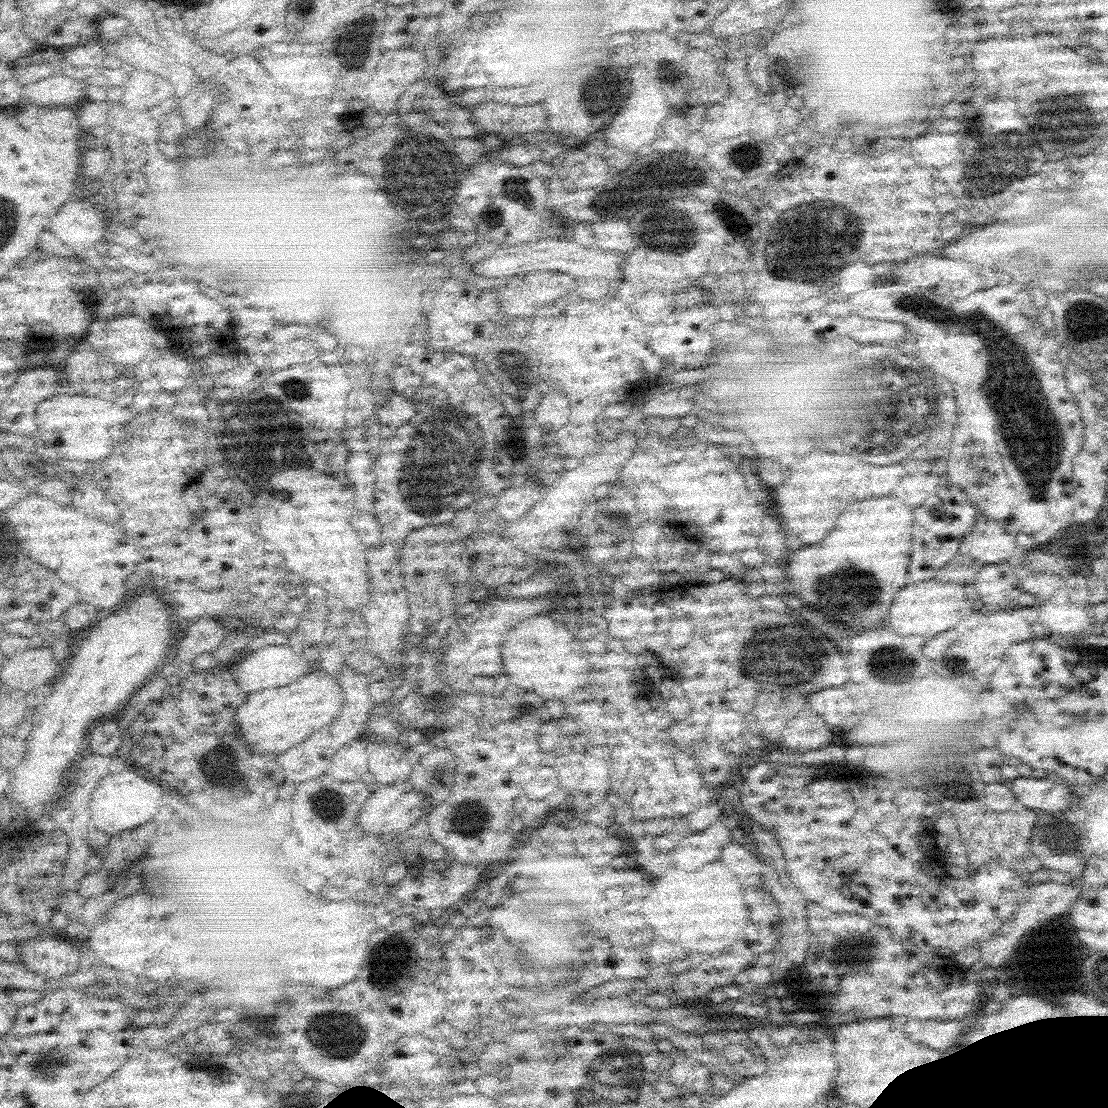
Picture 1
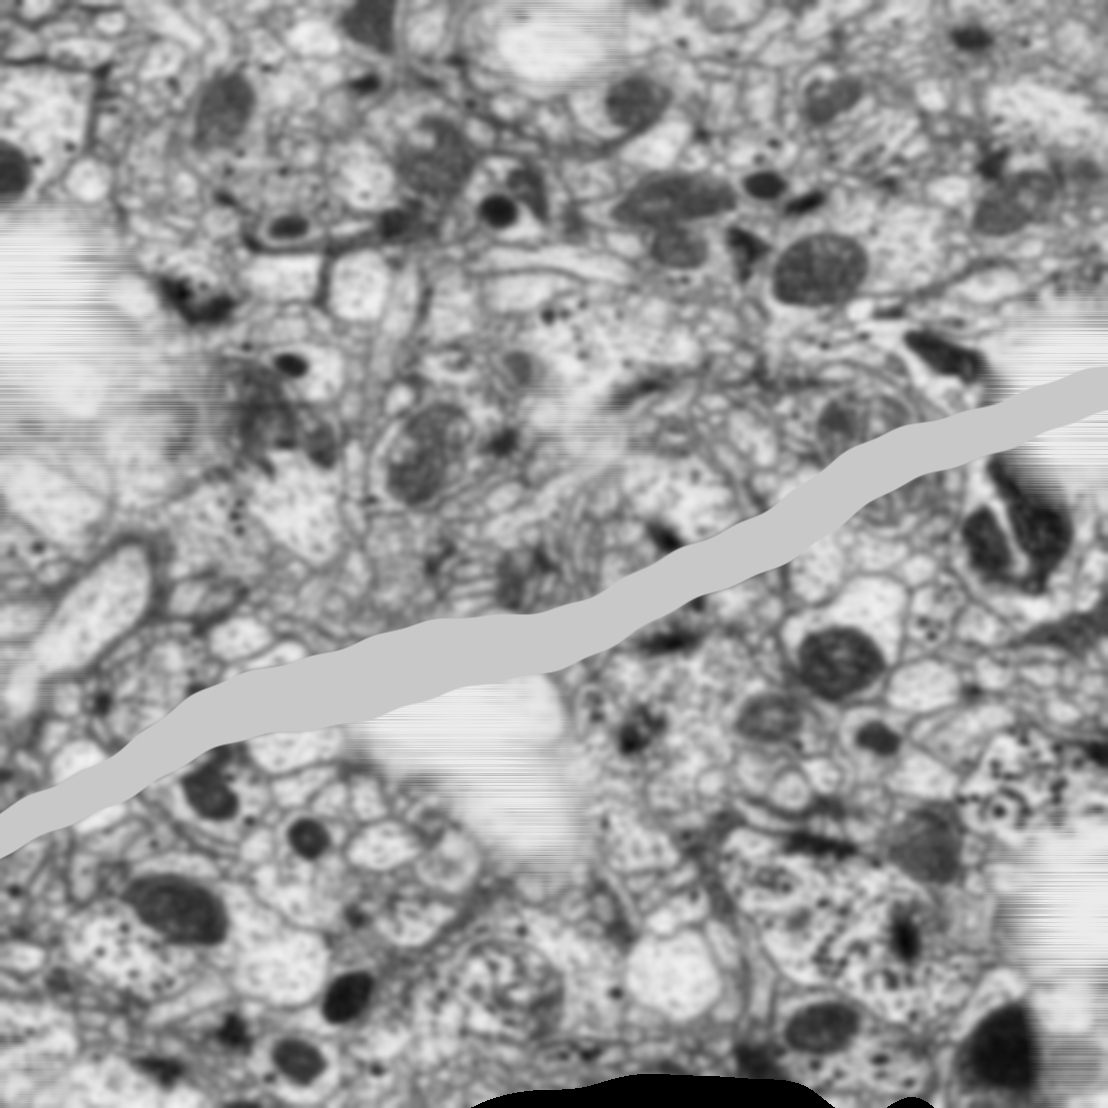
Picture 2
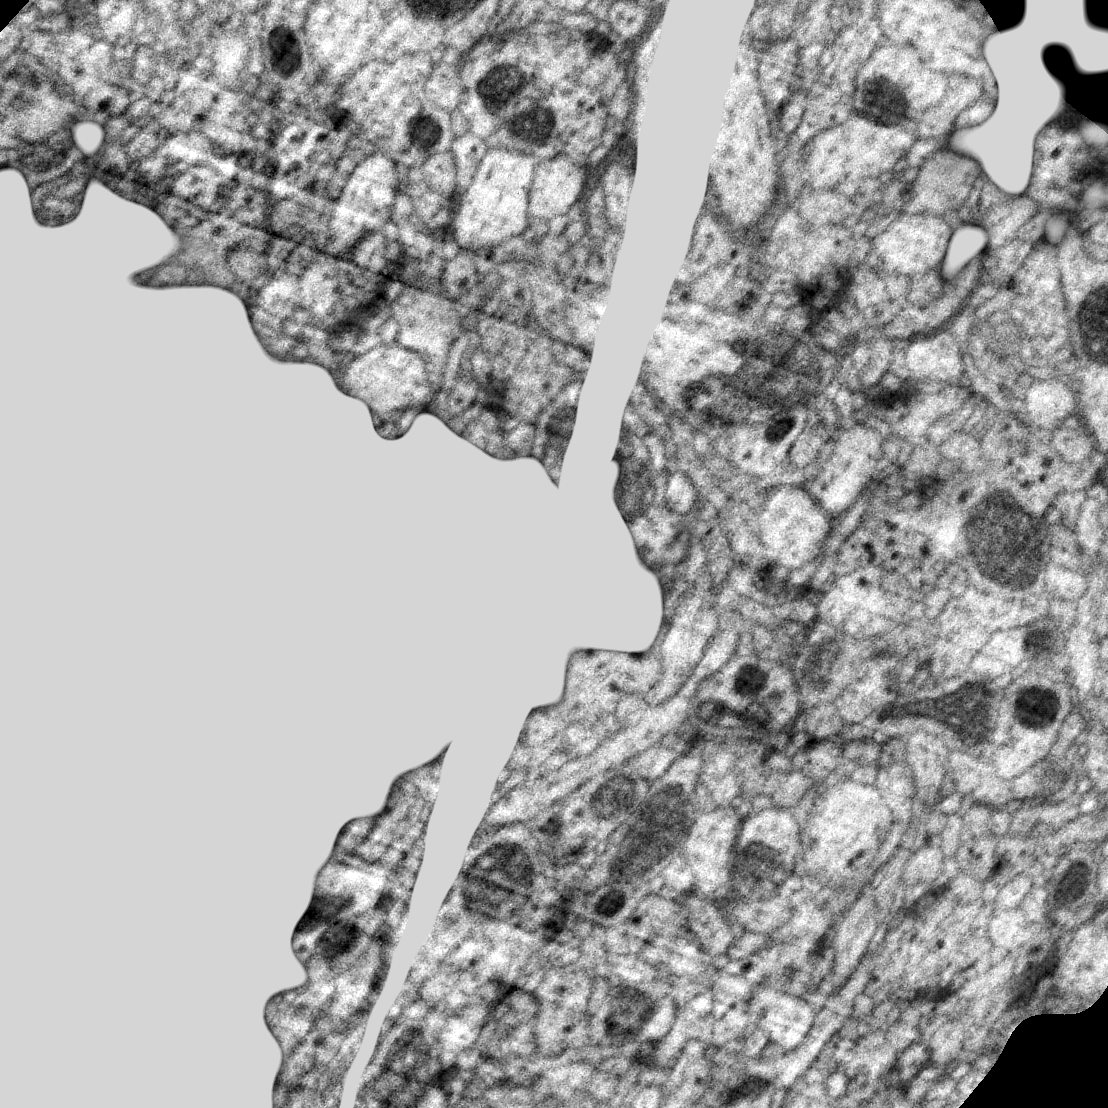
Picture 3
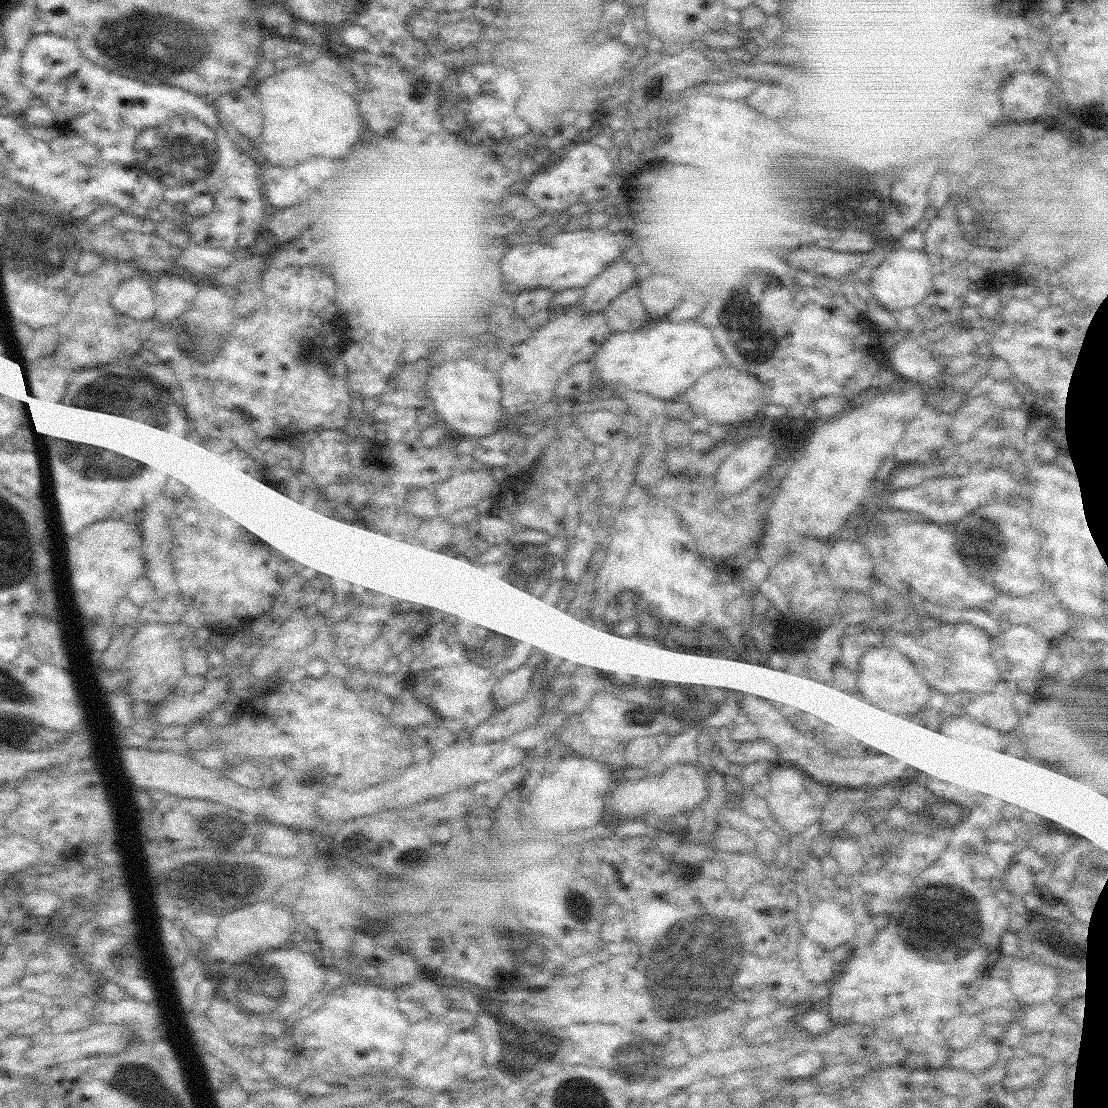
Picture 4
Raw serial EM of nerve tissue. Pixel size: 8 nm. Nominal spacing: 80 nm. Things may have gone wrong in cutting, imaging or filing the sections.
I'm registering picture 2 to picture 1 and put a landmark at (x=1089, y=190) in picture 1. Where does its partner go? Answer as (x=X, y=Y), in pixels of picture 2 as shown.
(x=1101, y=240)

